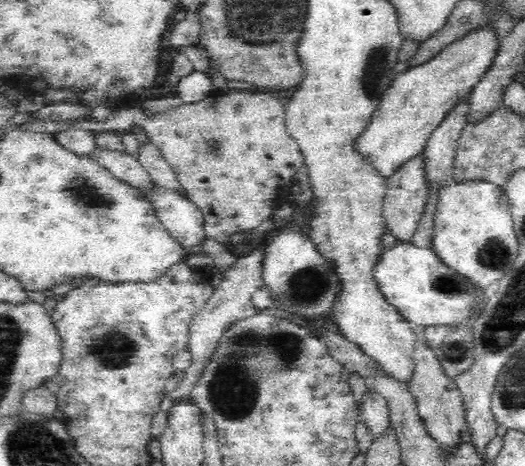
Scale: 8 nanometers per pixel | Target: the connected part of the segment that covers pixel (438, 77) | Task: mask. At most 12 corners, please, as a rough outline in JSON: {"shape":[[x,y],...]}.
{"shape":[[488,20],[398,73],[357,148],[390,177],[467,104],[502,40]]}

